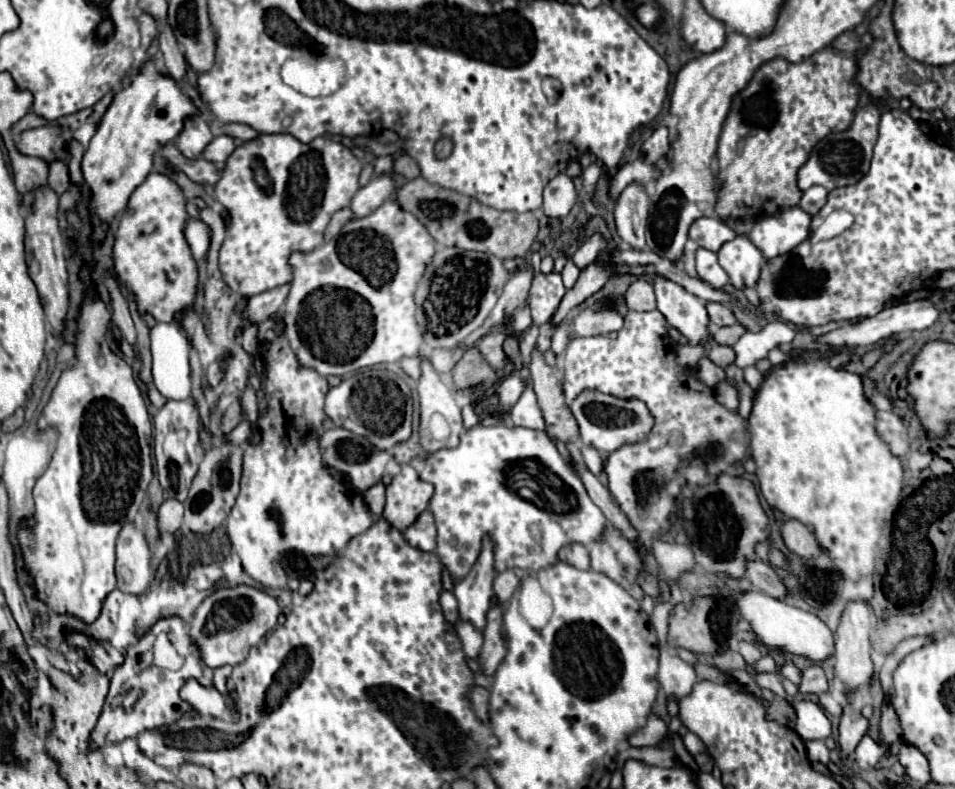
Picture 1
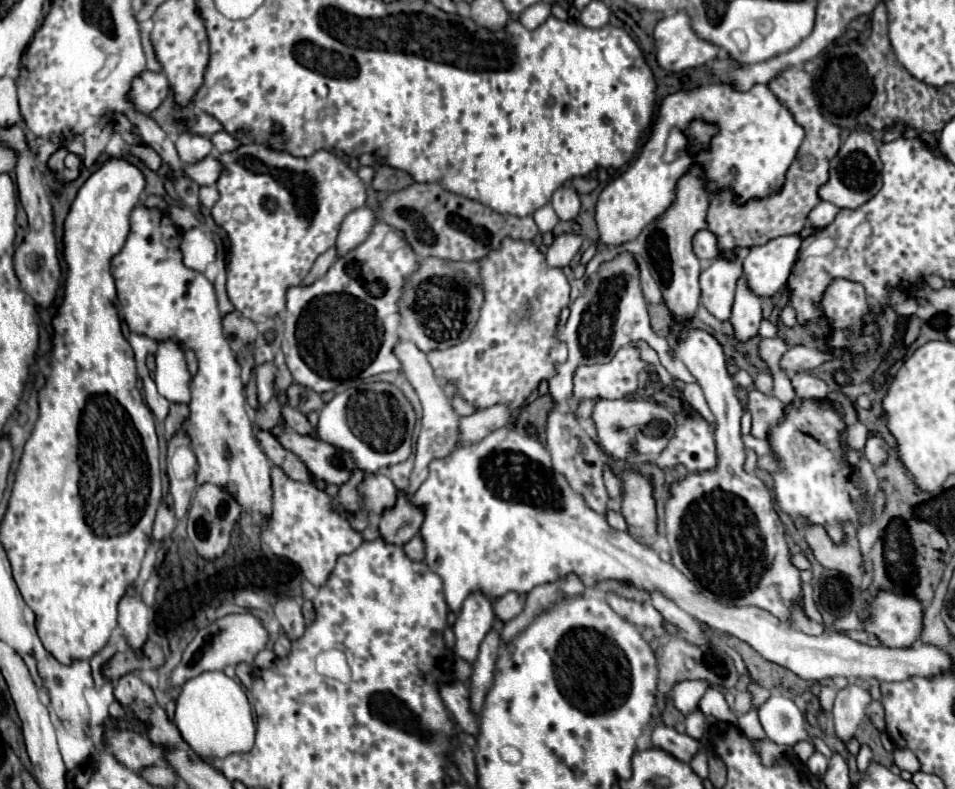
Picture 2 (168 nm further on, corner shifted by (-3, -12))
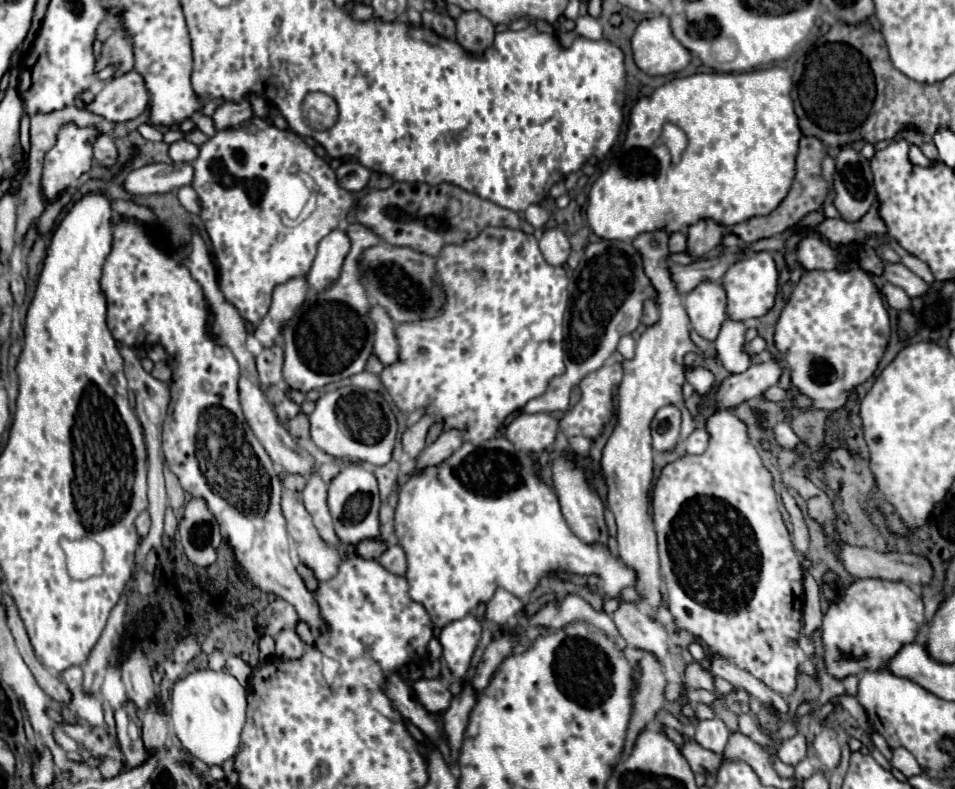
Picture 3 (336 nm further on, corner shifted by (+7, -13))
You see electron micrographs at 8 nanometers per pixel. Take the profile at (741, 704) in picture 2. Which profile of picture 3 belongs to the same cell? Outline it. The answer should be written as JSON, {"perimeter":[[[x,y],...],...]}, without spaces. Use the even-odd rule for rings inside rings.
{"perimeter":[[[712,718],[712,720],[702,720],[698,722],[696,726],[696,736],[692,738],[696,744],[700,744],[702,748],[708,748],[716,754],[722,754],[724,748],[726,748],[726,742],[728,742],[728,728],[722,720],[718,718]]]}

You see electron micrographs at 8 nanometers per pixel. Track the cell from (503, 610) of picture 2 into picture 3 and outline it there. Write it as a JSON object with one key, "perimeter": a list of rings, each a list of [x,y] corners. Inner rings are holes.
{"perimeter":[[[498,588],[492,596],[492,600],[488,602],[488,608],[486,608],[486,618],[494,624],[508,624],[522,608],[522,600],[512,596],[510,592]]]}

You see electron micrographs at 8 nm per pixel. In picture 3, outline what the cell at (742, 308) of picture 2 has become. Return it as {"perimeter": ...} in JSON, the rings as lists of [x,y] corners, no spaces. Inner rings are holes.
{"perimeter":[[[726,320],[718,334],[716,340],[718,358],[730,374],[746,372],[750,368],[750,356],[744,350],[744,342],[746,342],[744,334],[746,334],[746,324],[734,320]]]}

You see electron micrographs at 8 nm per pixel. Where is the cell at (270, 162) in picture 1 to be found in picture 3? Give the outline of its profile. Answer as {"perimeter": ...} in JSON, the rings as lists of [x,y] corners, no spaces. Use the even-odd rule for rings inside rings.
{"perimeter":[[[250,118],[248,122],[244,122],[244,124],[236,126],[236,128],[216,130],[216,134],[214,134],[212,138],[208,138],[208,140],[200,146],[200,156],[194,160],[192,166],[194,166],[192,188],[196,190],[196,194],[198,194],[198,198],[200,198],[200,204],[202,204],[200,218],[202,218],[204,226],[206,226],[206,232],[208,232],[208,236],[210,236],[210,240],[212,240],[214,260],[216,260],[218,278],[220,278],[220,290],[222,290],[222,294],[226,296],[226,300],[238,308],[240,316],[242,316],[250,326],[258,326],[260,320],[266,316],[266,312],[268,312],[268,308],[270,308],[272,290],[274,290],[278,284],[284,284],[284,282],[288,282],[288,280],[292,280],[292,278],[298,278],[298,276],[306,276],[306,274],[308,274],[308,270],[310,270],[310,266],[312,266],[312,262],[314,262],[314,256],[316,256],[318,242],[320,242],[328,232],[336,230],[336,228],[340,226],[340,222],[346,218],[346,214],[348,214],[348,210],[350,210],[350,206],[352,206],[352,194],[350,194],[348,190],[344,190],[342,186],[338,186],[338,180],[336,180],[334,170],[332,170],[322,158],[318,158],[318,156],[314,154],[314,150],[312,150],[298,134],[294,134],[294,132],[290,132],[290,130],[280,130],[280,128],[268,124],[268,122],[262,120],[262,118]],[[298,172],[304,172],[304,174],[308,174],[310,178],[314,178],[314,182],[316,182],[316,186],[318,186],[316,210],[314,210],[302,224],[298,224],[298,226],[294,226],[294,228],[288,228],[288,226],[284,226],[284,224],[280,222],[278,212],[286,212],[290,218],[296,218],[296,216],[302,212],[302,200],[296,200],[296,202],[294,202],[294,200],[286,198],[286,196],[290,196],[290,194],[288,194],[288,192],[290,192],[290,176],[296,176]]]}

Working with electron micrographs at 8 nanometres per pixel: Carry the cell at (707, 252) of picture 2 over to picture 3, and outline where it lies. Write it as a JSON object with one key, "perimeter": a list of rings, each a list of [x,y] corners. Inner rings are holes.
{"perimeter":[[[684,232],[670,234],[668,248],[670,248],[670,252],[686,252],[686,234]]]}

